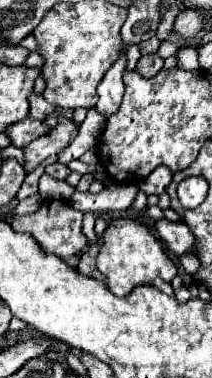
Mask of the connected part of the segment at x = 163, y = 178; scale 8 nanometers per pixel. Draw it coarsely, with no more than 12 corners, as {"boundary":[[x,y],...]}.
{"boundary":[[168,167],[154,169],[140,181],[144,193],[162,195],[172,183]]}

